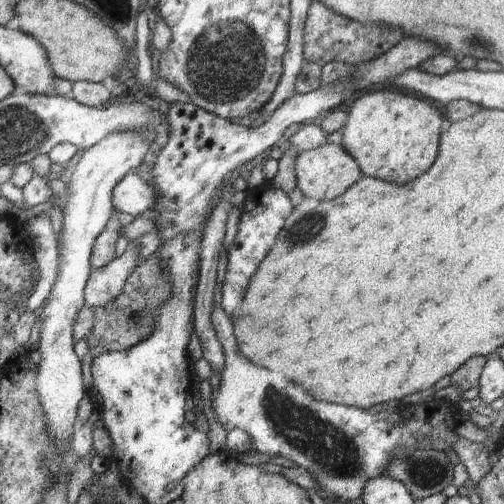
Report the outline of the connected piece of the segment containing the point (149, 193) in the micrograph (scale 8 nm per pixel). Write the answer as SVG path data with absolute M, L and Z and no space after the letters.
M131 172L114 188L112 205L118 212L138 217L155 206L157 196L155 186L146 184L140 176Z

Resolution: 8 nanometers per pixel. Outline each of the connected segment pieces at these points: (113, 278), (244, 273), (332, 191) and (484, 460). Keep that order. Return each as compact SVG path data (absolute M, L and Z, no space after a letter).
M130 240L120 258L113 259L106 267L93 269L84 290L85 306L94 310L114 301L137 268L139 257L139 245L135 240Z
M265 180L260 187L247 189L239 201L239 206L241 216L238 222L238 234L227 252L228 268L226 268L226 279L222 284L221 306L231 318L239 312L248 282L272 249L276 236L287 222L286 218L295 208L292 206L289 194L270 185L270 180Z
M326 144L300 153L295 163L295 174L297 187L306 197L318 201L330 201L344 195L348 188L351 188L360 178L364 177L356 160L353 160L342 146L336 144Z
M460 437L452 449L456 451L455 462L467 469L469 484L479 484L490 472L490 453L484 443L474 443Z

